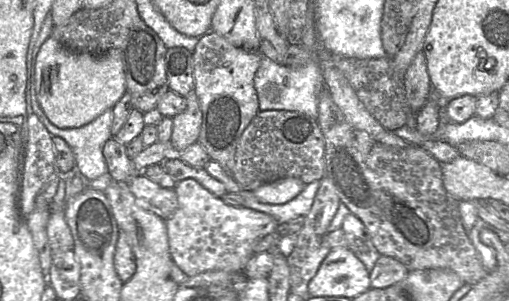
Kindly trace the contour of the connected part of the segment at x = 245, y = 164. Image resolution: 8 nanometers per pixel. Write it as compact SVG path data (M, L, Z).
M259 110L238 140L231 175L249 191L290 177L308 185L325 176L325 154L325 138L316 119L293 110Z

